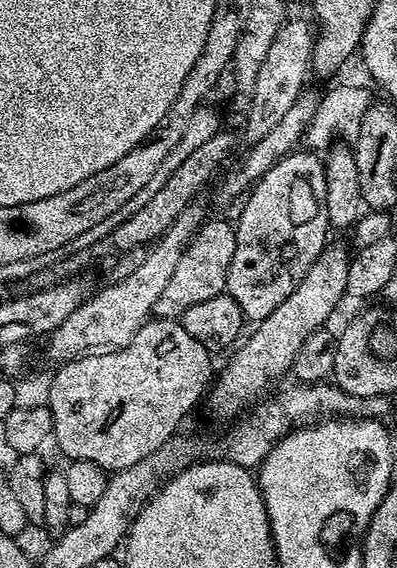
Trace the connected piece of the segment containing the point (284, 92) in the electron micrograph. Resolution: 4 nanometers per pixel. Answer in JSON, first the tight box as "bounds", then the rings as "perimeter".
{"bounds":[244,16,316,143],"perimeter":[[[290,16],[276,32],[275,38],[267,43],[264,58],[256,74],[255,90],[244,114],[247,143],[259,142],[266,136],[304,93],[305,86],[302,85],[306,82],[306,73],[309,75],[312,70],[315,37],[316,30],[310,27],[308,19]]]}

